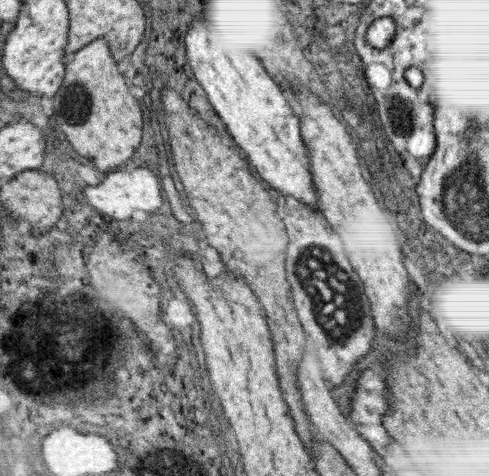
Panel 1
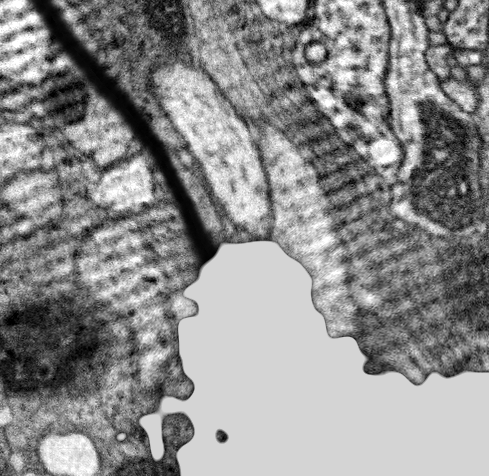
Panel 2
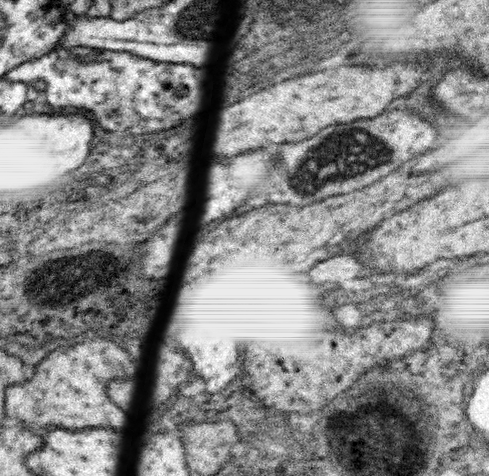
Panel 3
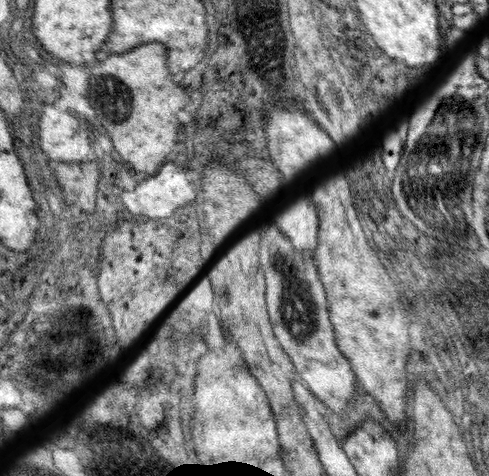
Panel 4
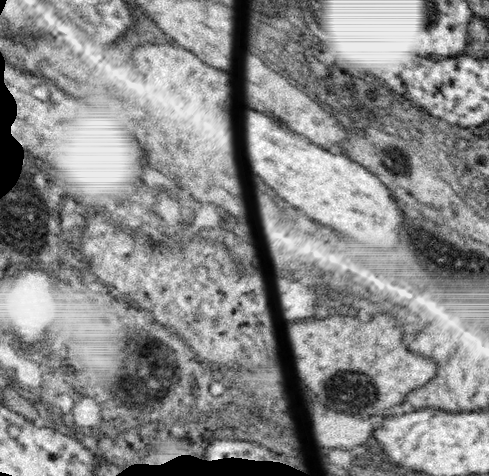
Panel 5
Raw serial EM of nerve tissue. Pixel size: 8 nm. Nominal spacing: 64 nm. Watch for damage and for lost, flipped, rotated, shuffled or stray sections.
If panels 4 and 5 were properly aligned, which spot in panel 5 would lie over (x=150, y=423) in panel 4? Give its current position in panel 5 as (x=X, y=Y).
(x=64, y=215)

